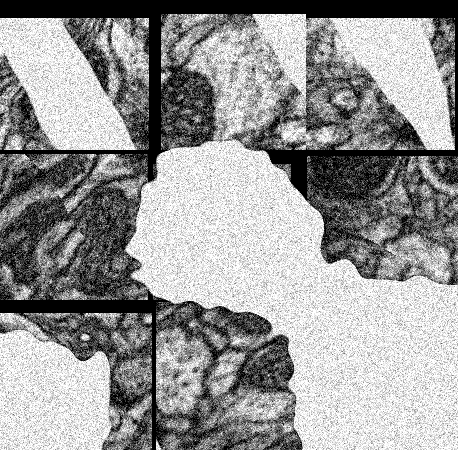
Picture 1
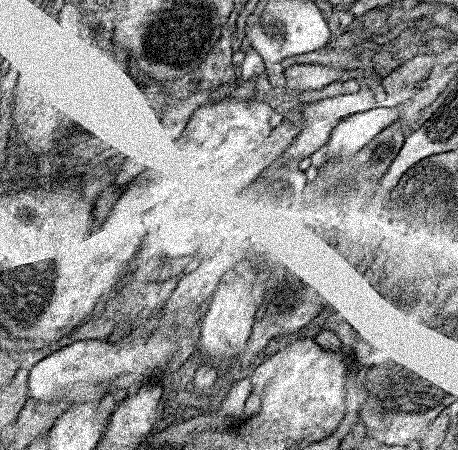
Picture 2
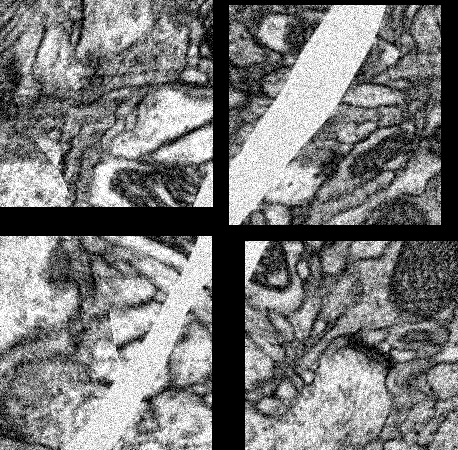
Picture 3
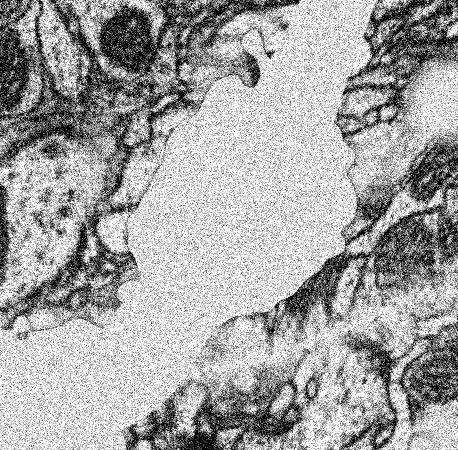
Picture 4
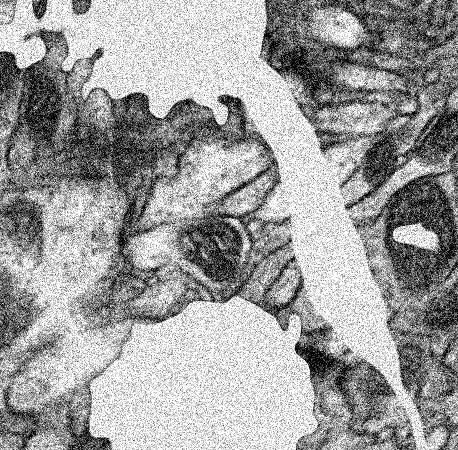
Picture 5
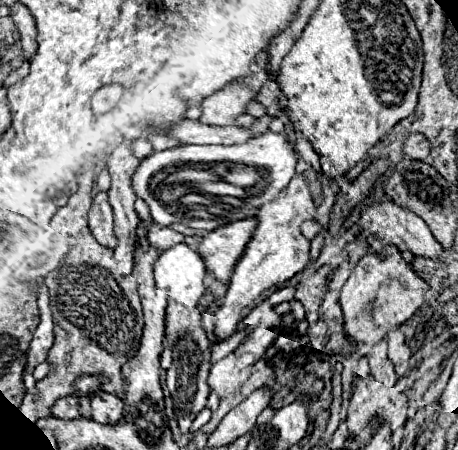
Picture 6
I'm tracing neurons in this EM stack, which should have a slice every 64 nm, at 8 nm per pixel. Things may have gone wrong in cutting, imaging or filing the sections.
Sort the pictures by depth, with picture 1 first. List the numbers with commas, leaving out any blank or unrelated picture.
1, 2, 4, 5, 6, 3

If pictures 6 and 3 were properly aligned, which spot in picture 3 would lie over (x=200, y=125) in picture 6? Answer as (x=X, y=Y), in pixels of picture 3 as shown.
(x=161, y=281)

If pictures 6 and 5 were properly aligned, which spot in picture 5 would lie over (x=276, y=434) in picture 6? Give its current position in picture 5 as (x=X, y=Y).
(x=359, y=38)

